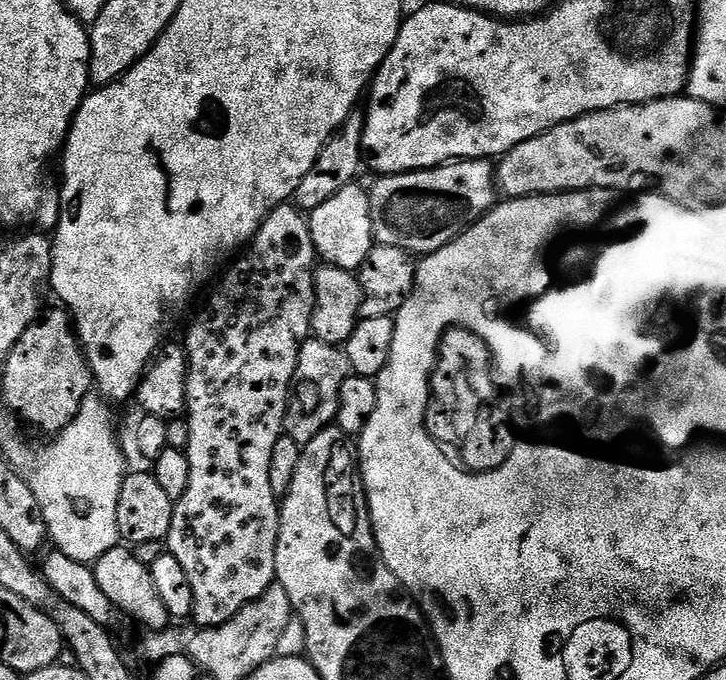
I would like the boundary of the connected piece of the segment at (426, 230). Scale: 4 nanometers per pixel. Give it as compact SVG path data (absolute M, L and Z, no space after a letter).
M491 159L454 160L447 164L440 164L437 168L424 168L421 172L380 176L377 181L377 184L370 188L373 241L376 244L398 246L413 254L437 252L442 246L461 236L476 221L481 220L498 203L496 170Z

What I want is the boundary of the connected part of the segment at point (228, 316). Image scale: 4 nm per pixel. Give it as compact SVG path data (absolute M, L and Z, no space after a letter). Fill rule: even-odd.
M291 203L280 204L262 222L255 236L247 245L244 257L233 266L224 280L224 305L217 312L204 312L188 328L188 337L182 340L182 347L188 353L188 403L186 405L186 417L188 416L188 444L186 451L190 462L190 486L186 486L186 494L175 501L174 518L170 522L170 534L166 541L167 551L174 558L178 558L182 570L186 570L186 578L190 578L190 590L194 590L194 610L191 619L196 620L195 627L217 628L234 614L238 614L250 602L254 602L271 584L277 583L276 579L276 547L278 546L278 534L280 533L281 505L270 486L270 460L274 458L274 448L278 446L280 437L285 435L284 419L288 413L288 402L292 391L292 382L296 378L298 366L298 354L302 346L312 336L312 315L316 305L314 294L314 278L318 267L316 247L310 234L308 216ZM240 292L240 300L235 296Z

